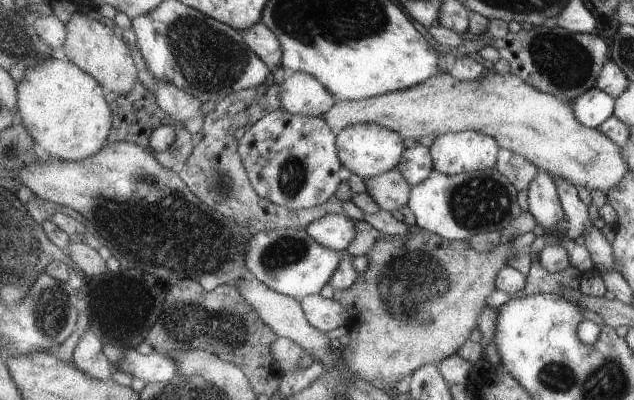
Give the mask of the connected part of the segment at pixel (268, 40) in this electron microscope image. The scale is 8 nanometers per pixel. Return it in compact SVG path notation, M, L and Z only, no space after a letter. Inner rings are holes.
M263 21L245 31L245 41L271 67L271 71L283 67L285 51L281 47L281 39Z

